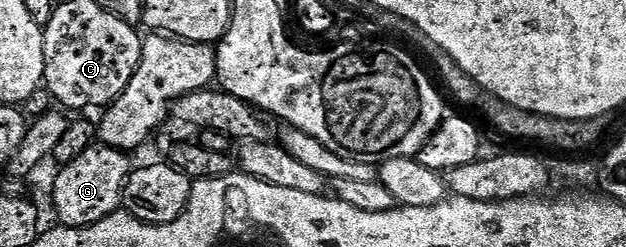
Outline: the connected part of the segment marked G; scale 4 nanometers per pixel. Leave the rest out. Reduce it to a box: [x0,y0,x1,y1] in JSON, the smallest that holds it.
[53,146,131,228]

